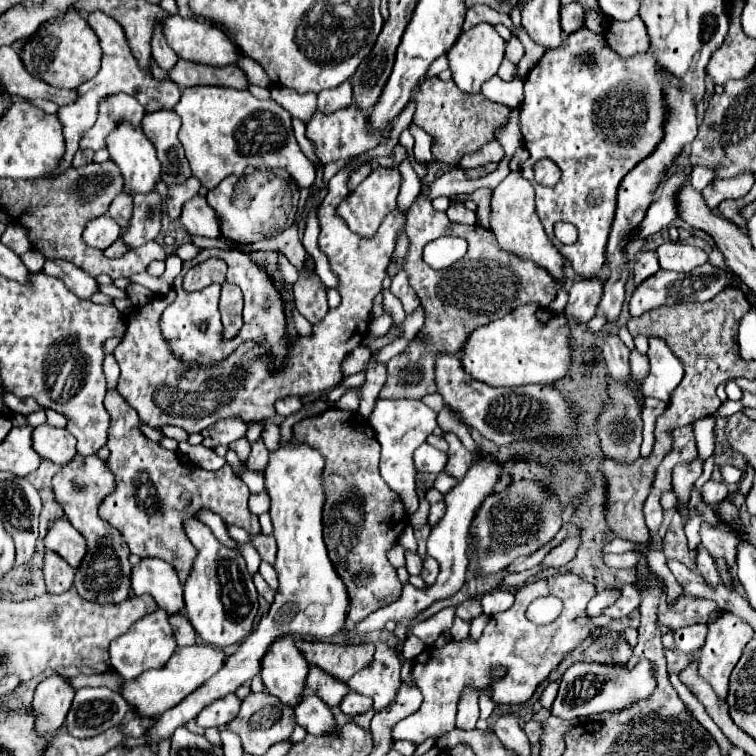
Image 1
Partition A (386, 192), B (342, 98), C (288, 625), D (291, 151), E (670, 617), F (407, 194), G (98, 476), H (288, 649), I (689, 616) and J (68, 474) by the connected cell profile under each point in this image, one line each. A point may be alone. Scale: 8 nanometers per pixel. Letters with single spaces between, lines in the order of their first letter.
A
B
C
D
E I
F
G J
H

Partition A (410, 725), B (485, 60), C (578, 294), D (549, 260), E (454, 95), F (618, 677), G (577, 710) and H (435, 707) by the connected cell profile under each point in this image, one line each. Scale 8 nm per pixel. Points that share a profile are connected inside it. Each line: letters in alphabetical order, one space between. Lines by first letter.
A H
B
C
D
E
F G

